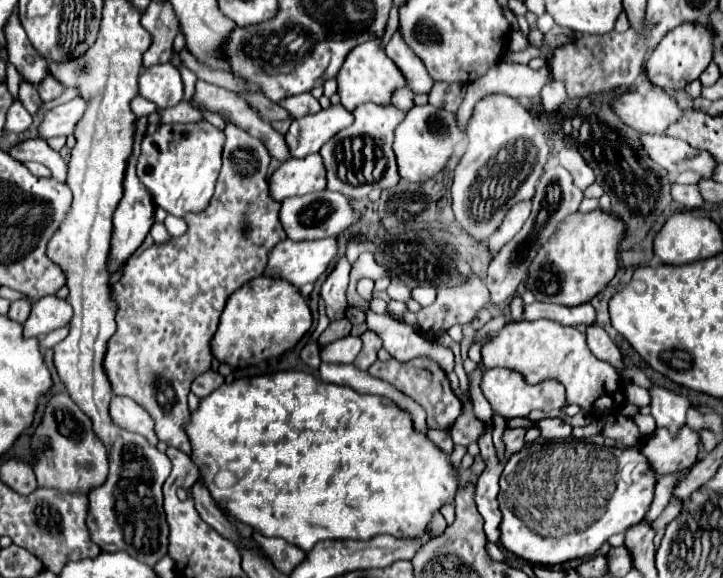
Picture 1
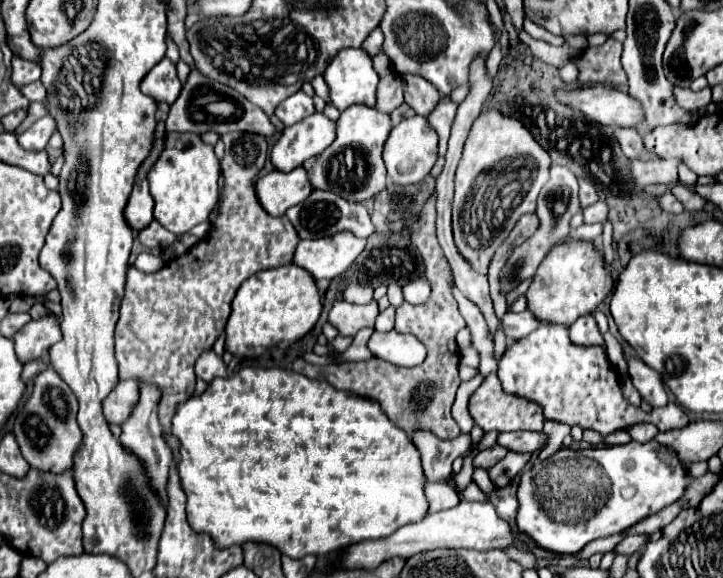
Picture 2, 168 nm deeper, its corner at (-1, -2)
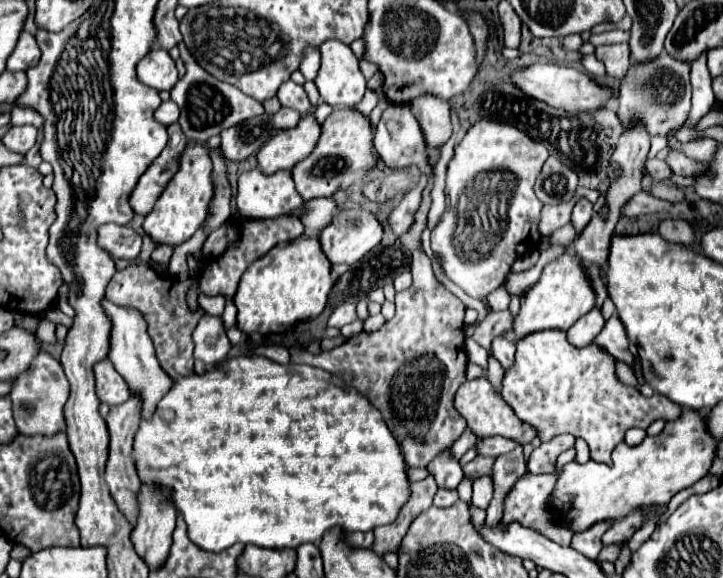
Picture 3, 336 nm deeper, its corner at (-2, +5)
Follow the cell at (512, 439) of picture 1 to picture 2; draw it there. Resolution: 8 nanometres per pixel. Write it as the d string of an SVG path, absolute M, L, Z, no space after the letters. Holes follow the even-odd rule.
M495 444L493 448L487 448L487 450L479 452L479 454L475 456L473 464L475 464L475 466L481 466L481 468L485 468L485 470L489 470L489 468L495 466L507 452L509 452L507 448L501 448L499 444Z

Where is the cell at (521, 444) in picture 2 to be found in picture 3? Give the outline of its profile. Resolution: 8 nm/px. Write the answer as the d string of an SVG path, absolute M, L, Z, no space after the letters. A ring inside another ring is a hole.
M488 437L488 439L478 441L478 445L476 445L478 455L482 455L482 457L500 457L500 455L510 453L514 447L516 447L516 443L510 439L504 439L504 437Z

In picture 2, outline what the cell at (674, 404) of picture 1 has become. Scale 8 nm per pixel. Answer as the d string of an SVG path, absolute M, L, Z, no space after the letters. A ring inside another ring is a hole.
M627 358L627 362L629 362L629 374L633 386L639 390L641 398L649 402L653 408L663 408L669 402L669 398L661 384L661 376L657 376L657 372L653 372L639 358Z

